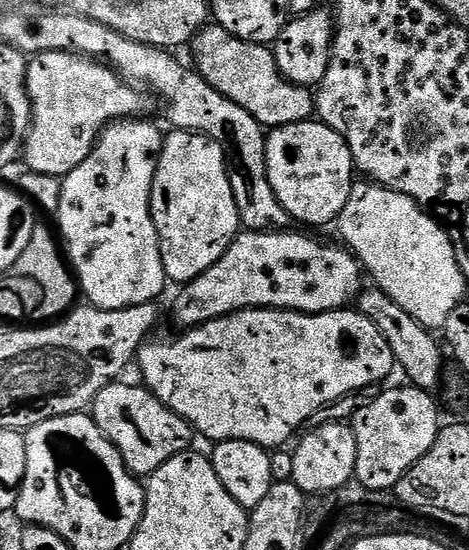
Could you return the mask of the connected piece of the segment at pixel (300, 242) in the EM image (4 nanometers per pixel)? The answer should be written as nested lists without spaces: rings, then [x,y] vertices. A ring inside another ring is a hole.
[[[242,232],[208,272],[181,287],[174,318],[182,328],[202,326],[241,310],[298,310],[323,314],[349,307],[364,289],[364,270],[350,250],[325,246],[295,232]]]

